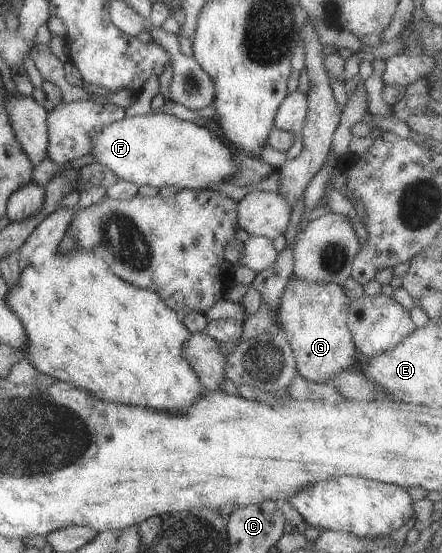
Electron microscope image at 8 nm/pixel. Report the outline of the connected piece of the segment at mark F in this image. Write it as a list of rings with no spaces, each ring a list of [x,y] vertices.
[[[150,113],[125,116],[121,121],[105,125],[103,131],[93,137],[90,154],[97,164],[105,165],[120,179],[139,187],[209,190],[239,171],[239,165],[233,161],[235,149],[223,142],[207,127],[170,114]]]

